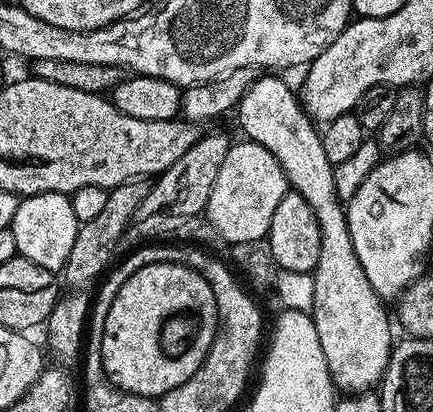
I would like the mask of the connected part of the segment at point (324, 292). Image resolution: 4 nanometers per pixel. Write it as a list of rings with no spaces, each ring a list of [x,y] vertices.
[[[265,74],[262,78],[254,77],[249,86],[246,87],[244,94],[239,101],[239,111],[241,110],[241,126],[246,130],[250,139],[256,140],[269,149],[269,151],[279,160],[281,167],[285,170],[285,176],[289,180],[290,187],[298,190],[304,199],[311,204],[311,208],[316,213],[321,228],[321,247],[319,248],[319,261],[317,261],[317,269],[312,273],[314,280],[314,302],[311,309],[311,317],[315,324],[315,332],[319,332],[319,344],[323,348],[323,356],[329,365],[329,374],[333,378],[333,385],[341,392],[365,392],[370,388],[376,387],[381,379],[385,376],[385,369],[389,363],[389,355],[393,353],[395,345],[395,337],[389,331],[389,318],[391,322],[391,314],[385,311],[386,303],[377,295],[375,288],[371,288],[371,280],[367,280],[367,272],[363,272],[363,268],[359,264],[359,260],[355,256],[355,244],[351,240],[351,232],[349,231],[349,215],[346,207],[343,205],[342,199],[337,196],[335,188],[335,176],[333,171],[335,164],[331,160],[327,160],[327,152],[323,152],[323,140],[321,139],[322,131],[318,129],[312,118],[306,114],[305,109],[301,107],[300,97],[284,82],[281,78],[276,78],[273,74]]]

